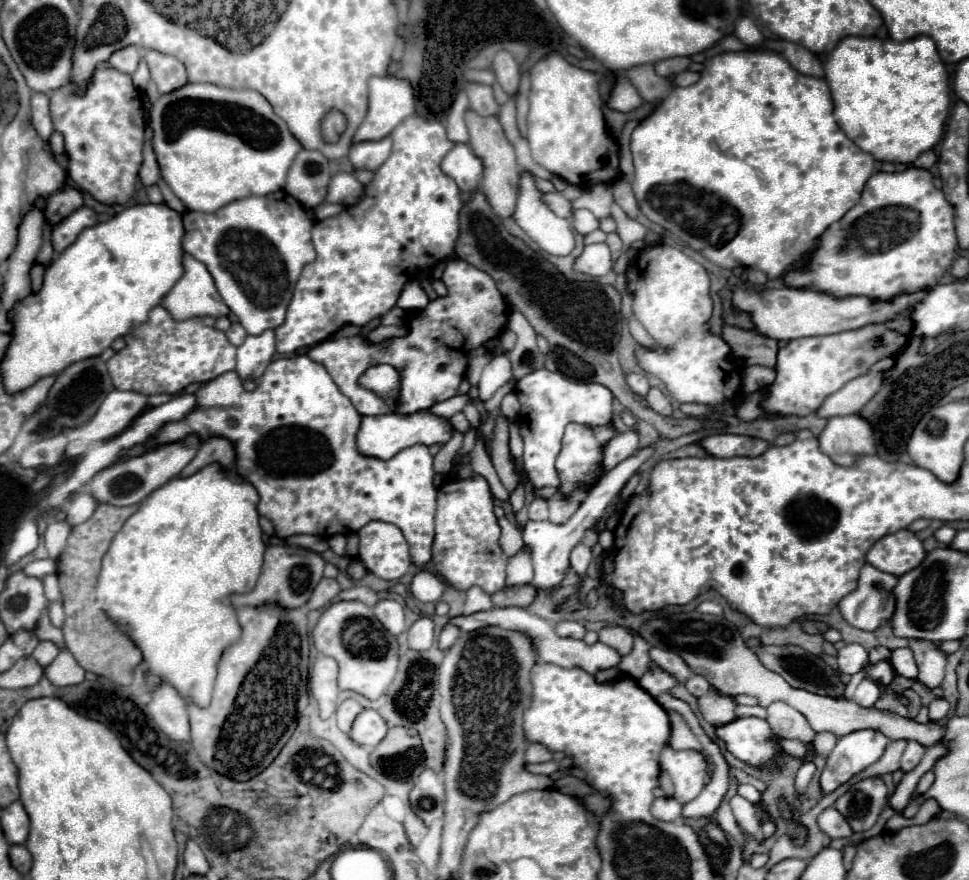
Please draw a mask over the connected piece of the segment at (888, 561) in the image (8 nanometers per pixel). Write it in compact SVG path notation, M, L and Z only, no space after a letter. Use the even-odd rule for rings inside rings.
M899 530L875 542L867 552L867 562L875 564L875 568L883 572L891 572L895 576L903 576L911 568L917 568L925 558L925 550L921 540L909 532Z

